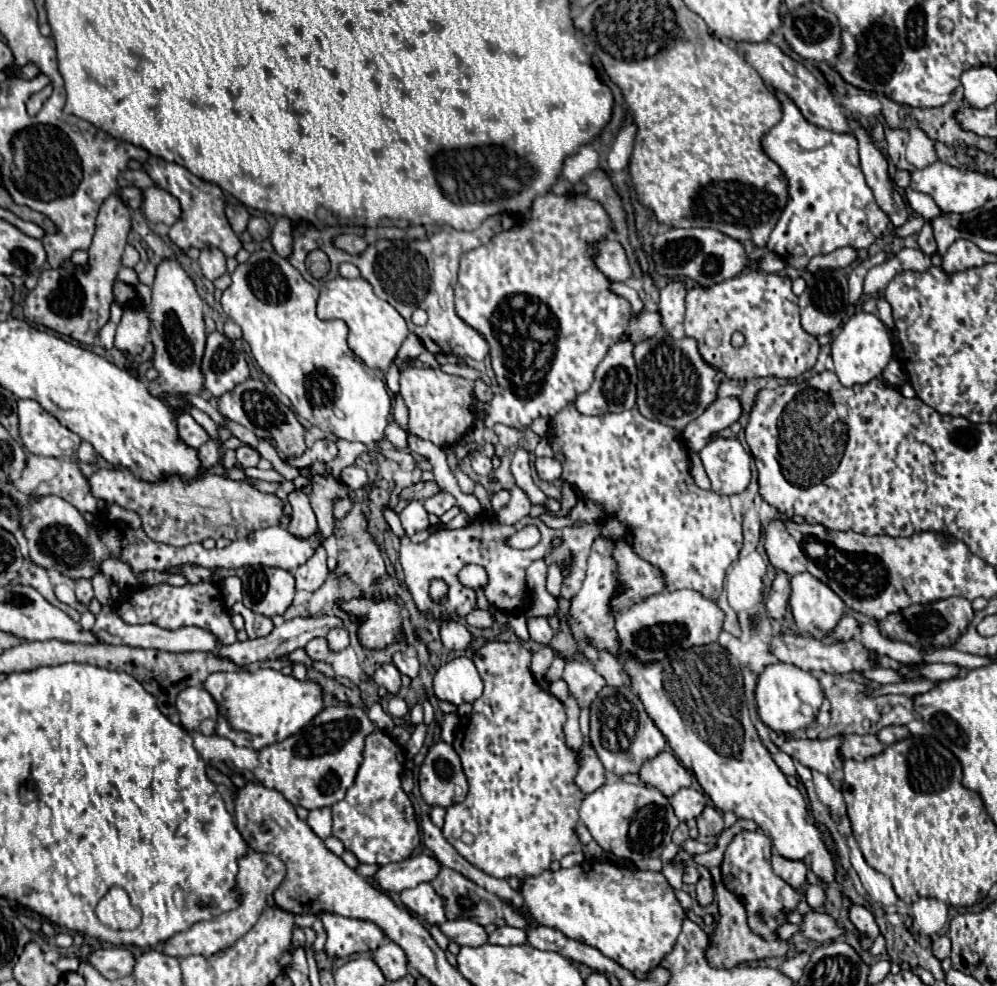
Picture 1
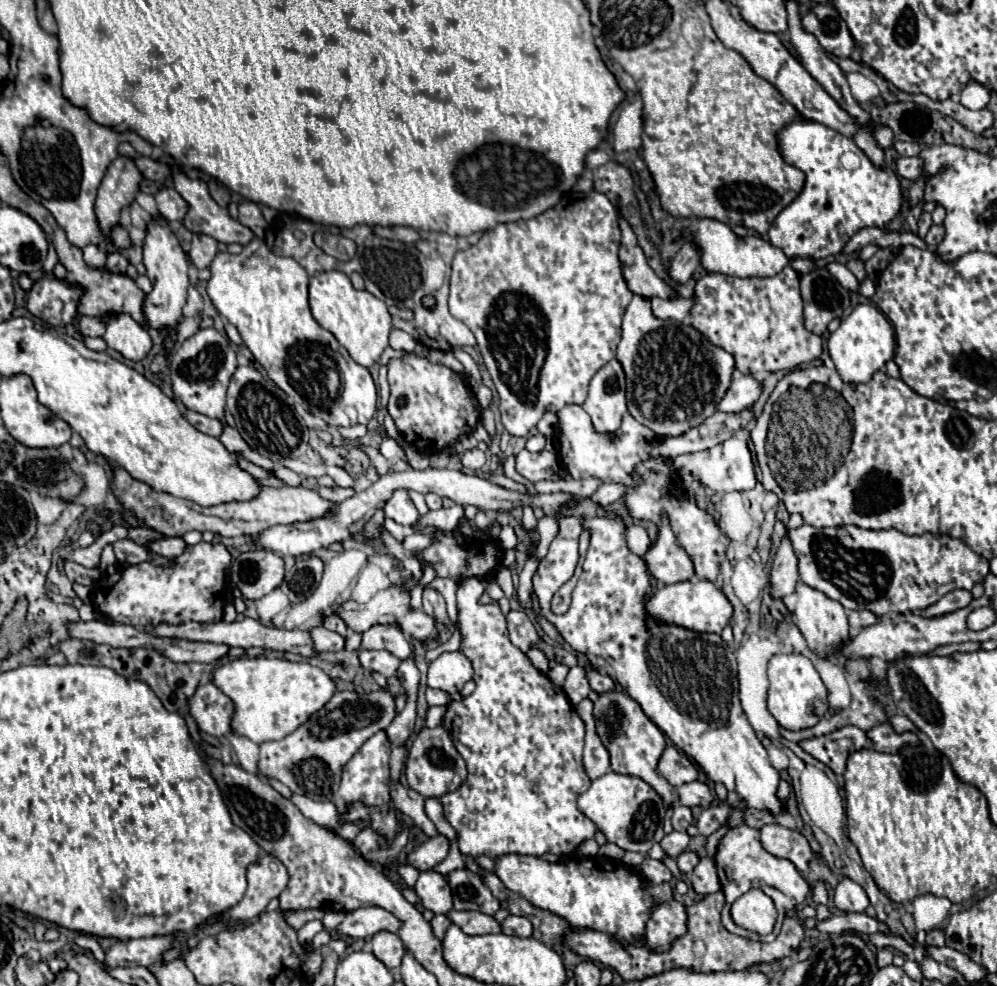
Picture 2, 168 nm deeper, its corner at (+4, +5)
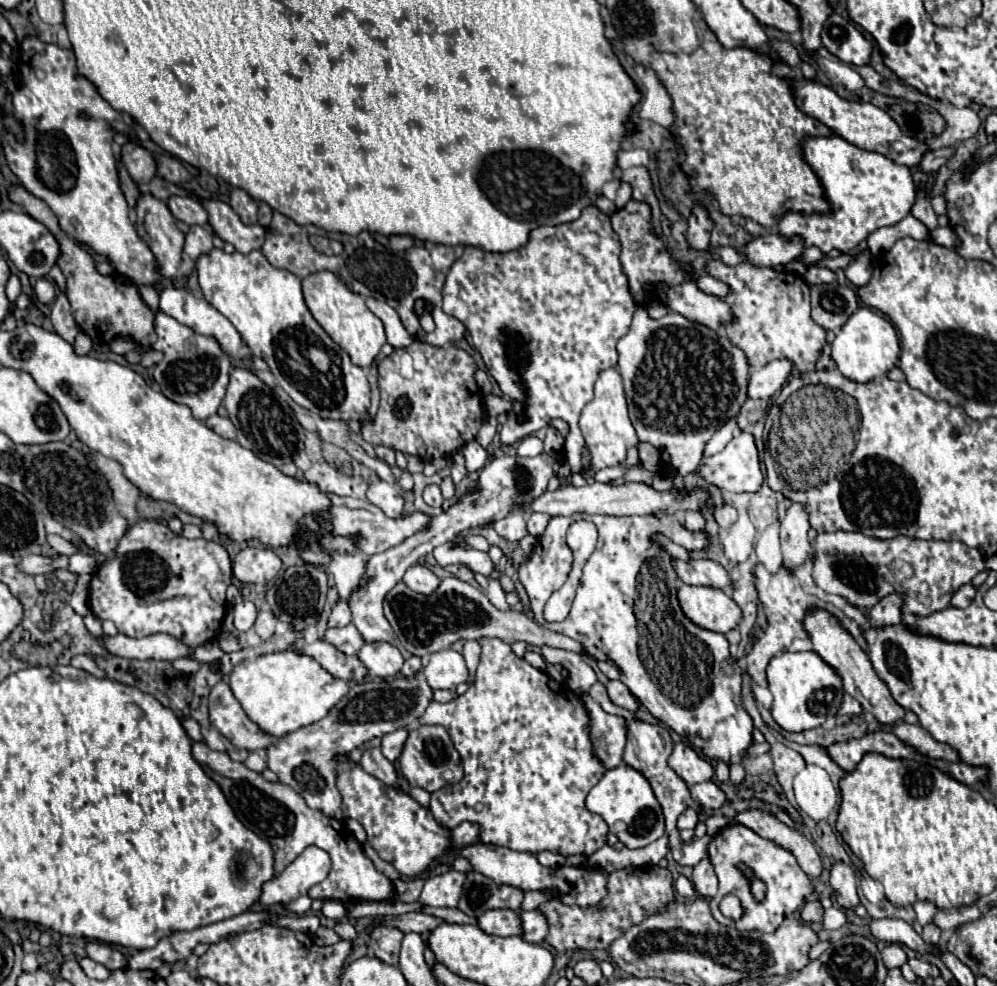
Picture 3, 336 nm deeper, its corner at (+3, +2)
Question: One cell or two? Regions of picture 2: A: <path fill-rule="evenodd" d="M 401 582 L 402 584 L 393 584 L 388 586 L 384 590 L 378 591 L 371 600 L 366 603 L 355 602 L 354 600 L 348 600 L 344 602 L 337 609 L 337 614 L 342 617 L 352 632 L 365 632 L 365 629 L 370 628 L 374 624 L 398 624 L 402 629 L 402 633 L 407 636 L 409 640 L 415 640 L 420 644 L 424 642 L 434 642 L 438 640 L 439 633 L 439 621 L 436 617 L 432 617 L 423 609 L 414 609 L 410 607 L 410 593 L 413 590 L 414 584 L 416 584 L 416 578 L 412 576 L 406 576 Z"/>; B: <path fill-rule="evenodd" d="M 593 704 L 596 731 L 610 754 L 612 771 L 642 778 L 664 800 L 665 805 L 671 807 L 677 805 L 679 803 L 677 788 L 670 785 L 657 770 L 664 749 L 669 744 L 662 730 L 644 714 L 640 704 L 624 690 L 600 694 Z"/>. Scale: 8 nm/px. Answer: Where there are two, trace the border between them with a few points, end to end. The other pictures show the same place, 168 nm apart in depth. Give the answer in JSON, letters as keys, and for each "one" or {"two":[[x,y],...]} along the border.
{"A":"one","B":"one"}

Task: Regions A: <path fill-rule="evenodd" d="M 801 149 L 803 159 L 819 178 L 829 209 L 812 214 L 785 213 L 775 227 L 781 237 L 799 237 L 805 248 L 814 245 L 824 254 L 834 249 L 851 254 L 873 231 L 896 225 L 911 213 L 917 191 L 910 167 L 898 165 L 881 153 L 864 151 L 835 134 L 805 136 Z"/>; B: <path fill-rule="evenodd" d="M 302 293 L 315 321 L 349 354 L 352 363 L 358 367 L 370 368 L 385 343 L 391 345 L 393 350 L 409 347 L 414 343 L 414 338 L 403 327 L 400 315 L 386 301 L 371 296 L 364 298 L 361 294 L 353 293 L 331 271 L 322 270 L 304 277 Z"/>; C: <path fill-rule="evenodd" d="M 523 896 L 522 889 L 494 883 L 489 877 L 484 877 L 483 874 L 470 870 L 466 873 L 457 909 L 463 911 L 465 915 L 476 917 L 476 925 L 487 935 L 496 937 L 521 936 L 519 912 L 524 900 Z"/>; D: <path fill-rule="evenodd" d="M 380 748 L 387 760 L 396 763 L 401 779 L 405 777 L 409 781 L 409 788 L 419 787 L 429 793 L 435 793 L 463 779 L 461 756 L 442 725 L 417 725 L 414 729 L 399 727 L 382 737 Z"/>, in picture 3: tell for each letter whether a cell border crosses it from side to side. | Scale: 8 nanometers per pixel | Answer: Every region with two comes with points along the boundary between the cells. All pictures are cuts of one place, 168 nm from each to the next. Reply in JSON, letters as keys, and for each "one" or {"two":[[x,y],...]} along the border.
{"A":"one","B":{"two":[[365,298],[366,306],[383,323],[386,342]]},"C":{"two":[[518,912],[510,908],[495,908],[486,910],[476,918]]},"D":{"two":[[411,729],[408,732],[408,737],[396,763]]}}

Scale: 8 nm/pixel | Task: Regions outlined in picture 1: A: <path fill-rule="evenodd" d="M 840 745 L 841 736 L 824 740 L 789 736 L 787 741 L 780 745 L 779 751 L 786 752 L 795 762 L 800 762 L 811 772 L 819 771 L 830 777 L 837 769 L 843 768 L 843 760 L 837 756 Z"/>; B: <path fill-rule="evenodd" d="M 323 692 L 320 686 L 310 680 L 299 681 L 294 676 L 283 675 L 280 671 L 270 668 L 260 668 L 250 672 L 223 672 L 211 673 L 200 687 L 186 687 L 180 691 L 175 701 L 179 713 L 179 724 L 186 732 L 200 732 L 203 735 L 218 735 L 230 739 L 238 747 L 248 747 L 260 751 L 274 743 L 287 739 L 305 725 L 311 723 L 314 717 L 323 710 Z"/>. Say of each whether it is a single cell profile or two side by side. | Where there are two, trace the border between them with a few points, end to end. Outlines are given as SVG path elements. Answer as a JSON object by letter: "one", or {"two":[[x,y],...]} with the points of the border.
{"A":"one","B":{"two":[[203,685],[217,708],[215,733]]}}

